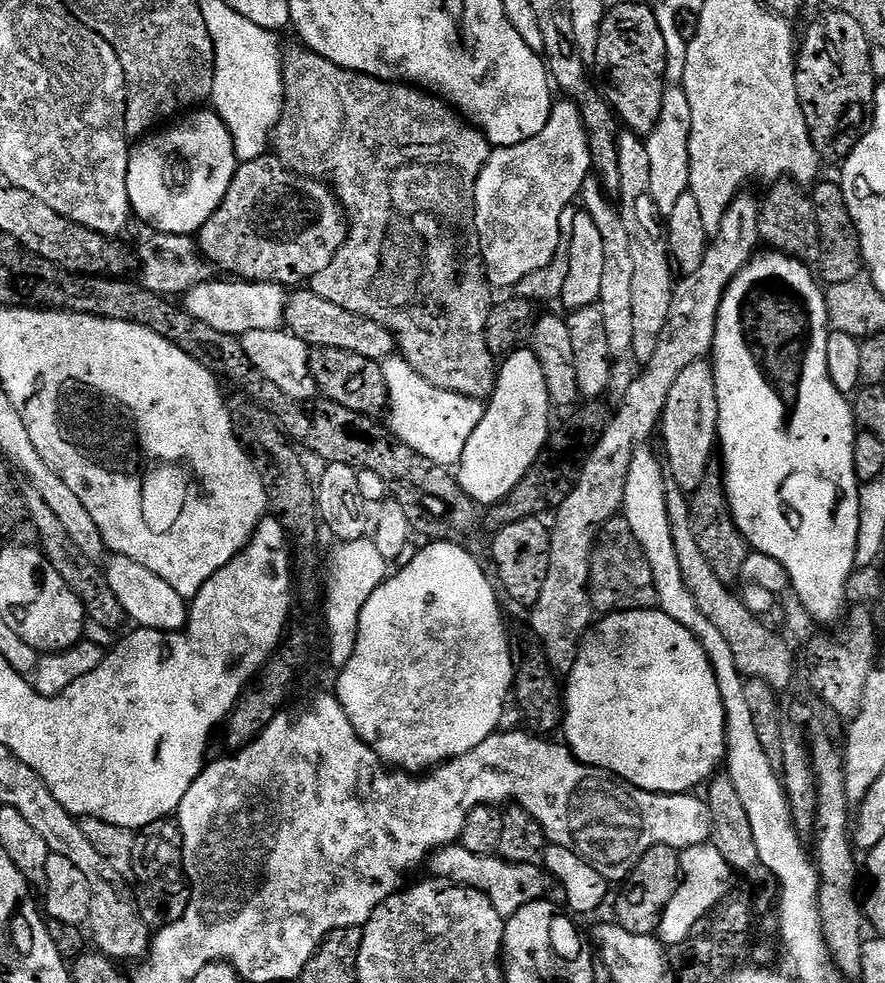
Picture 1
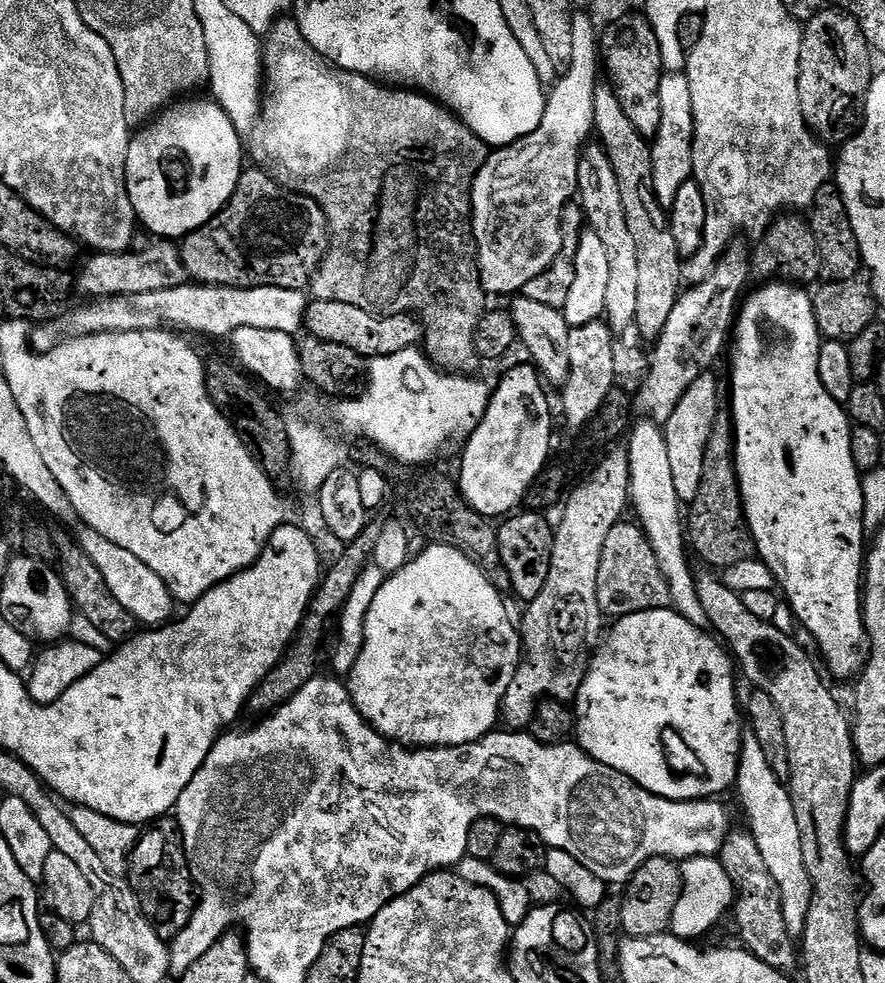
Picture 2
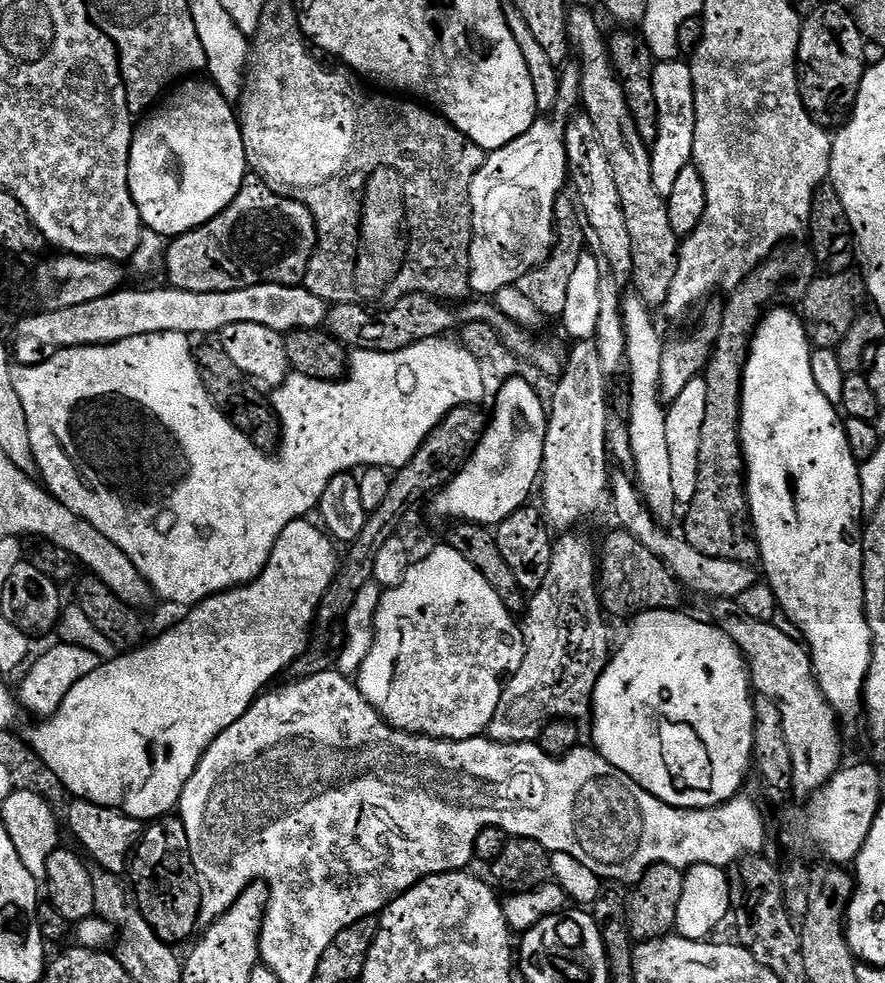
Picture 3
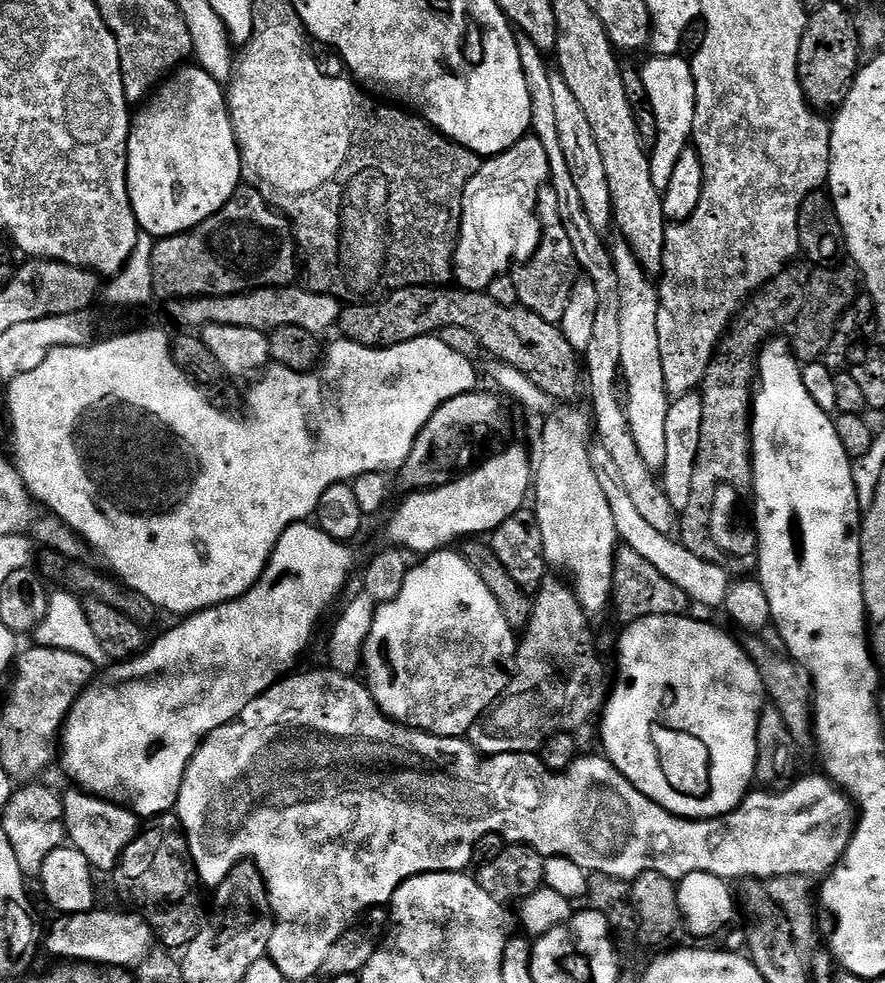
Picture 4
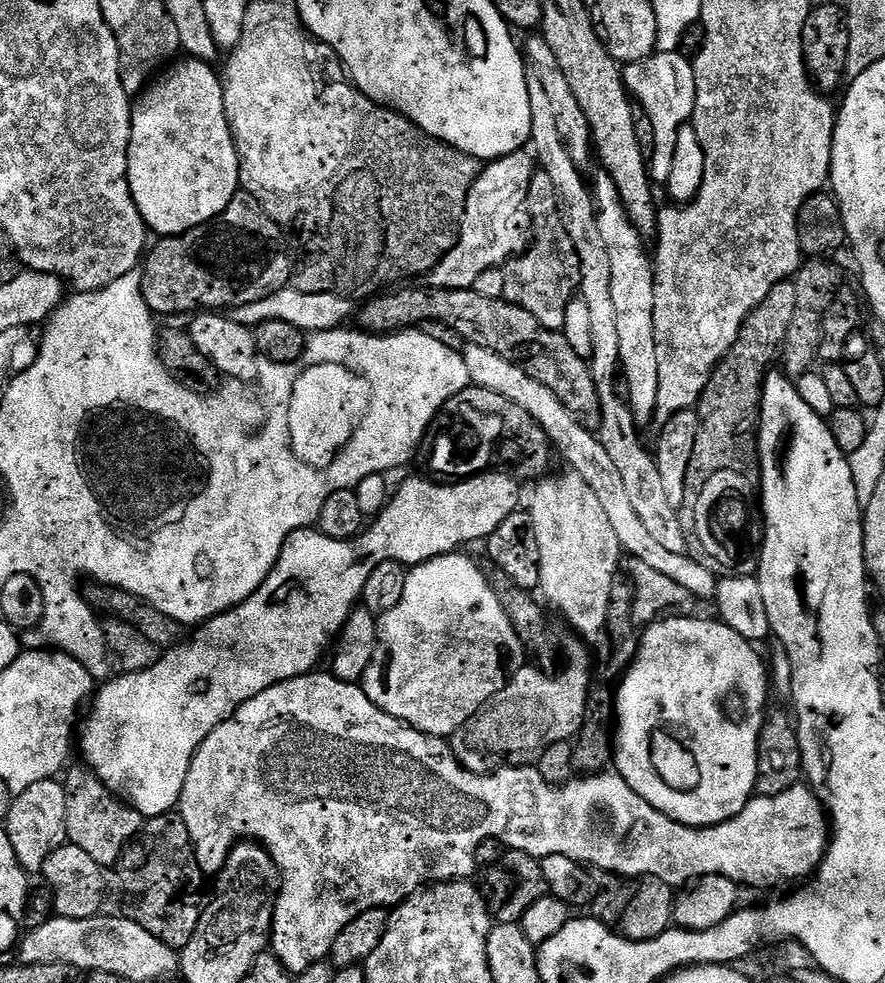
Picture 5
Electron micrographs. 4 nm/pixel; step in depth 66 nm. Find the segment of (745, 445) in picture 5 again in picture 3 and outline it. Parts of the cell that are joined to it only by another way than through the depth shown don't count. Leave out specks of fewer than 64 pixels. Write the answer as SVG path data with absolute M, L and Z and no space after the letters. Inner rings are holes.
M800 242L788 247L769 256L741 284L731 289L732 297L725 302L724 313L718 316L716 345L712 347L708 366L702 373L706 382L706 418L702 421L702 446L698 446L698 491L686 506L685 512L688 513L684 516L682 536L690 546L694 546L694 550L702 550L702 554L710 558L726 558L730 562L750 565L755 565L760 558L760 543L756 541L748 507L744 449L740 446L740 395L744 385L744 366L748 361L748 350L752 346L756 326L766 309L777 302L803 301L806 290L810 290L818 275L816 255L811 247L804 245L803 248Z

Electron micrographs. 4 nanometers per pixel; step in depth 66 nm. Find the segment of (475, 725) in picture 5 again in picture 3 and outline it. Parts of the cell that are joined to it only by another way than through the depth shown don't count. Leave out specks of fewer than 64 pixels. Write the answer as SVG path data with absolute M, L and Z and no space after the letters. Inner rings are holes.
M564 534L564 536L555 541L552 546L552 561L550 562L550 570L546 573L546 582L542 582L542 586L537 592L531 593L530 599L526 604L526 611L522 616L522 635L524 643L527 645L524 657L522 658L522 666L518 666L518 670L505 683L504 693L498 702L498 710L494 710L494 718L488 723L487 737L490 740L497 740L503 744L527 744L536 742L540 739L540 732L546 727L549 720L569 719L573 722L579 721L579 716L587 717L592 707L592 691L596 688L598 678L604 673L604 667L608 665L610 659L610 647L608 648L608 628L604 625L606 621L605 613L602 611L600 597L598 595L598 560L594 555L594 548L587 544L580 536L572 536L576 534Z

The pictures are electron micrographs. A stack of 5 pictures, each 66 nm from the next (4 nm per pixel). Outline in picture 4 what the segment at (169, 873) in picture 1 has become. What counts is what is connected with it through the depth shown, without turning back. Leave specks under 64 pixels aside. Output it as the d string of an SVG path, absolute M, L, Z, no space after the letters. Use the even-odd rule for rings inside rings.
M165 814L155 817L152 824L143 829L127 850L118 865L120 880L128 891L128 896L137 904L142 917L153 937L160 940L165 949L183 950L188 947L196 929L201 923L200 876L190 854L188 835L180 824L180 817Z

